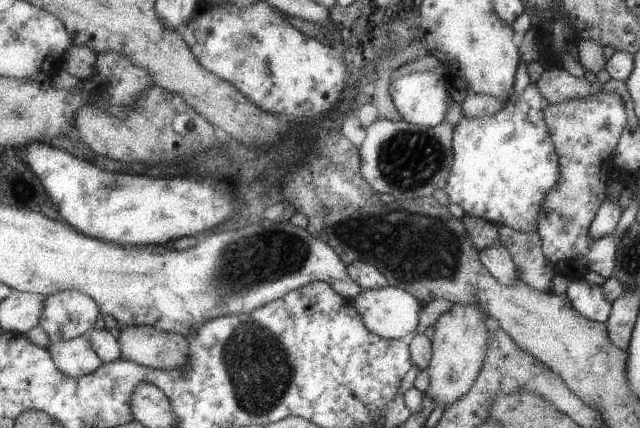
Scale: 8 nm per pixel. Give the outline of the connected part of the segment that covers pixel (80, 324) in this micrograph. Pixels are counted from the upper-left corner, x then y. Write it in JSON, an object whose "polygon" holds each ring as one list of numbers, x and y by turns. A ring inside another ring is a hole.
{"polygon":[[71,289,46,296,45,304,40,325,49,333,51,343,88,334,95,328,101,311,92,296]]}

